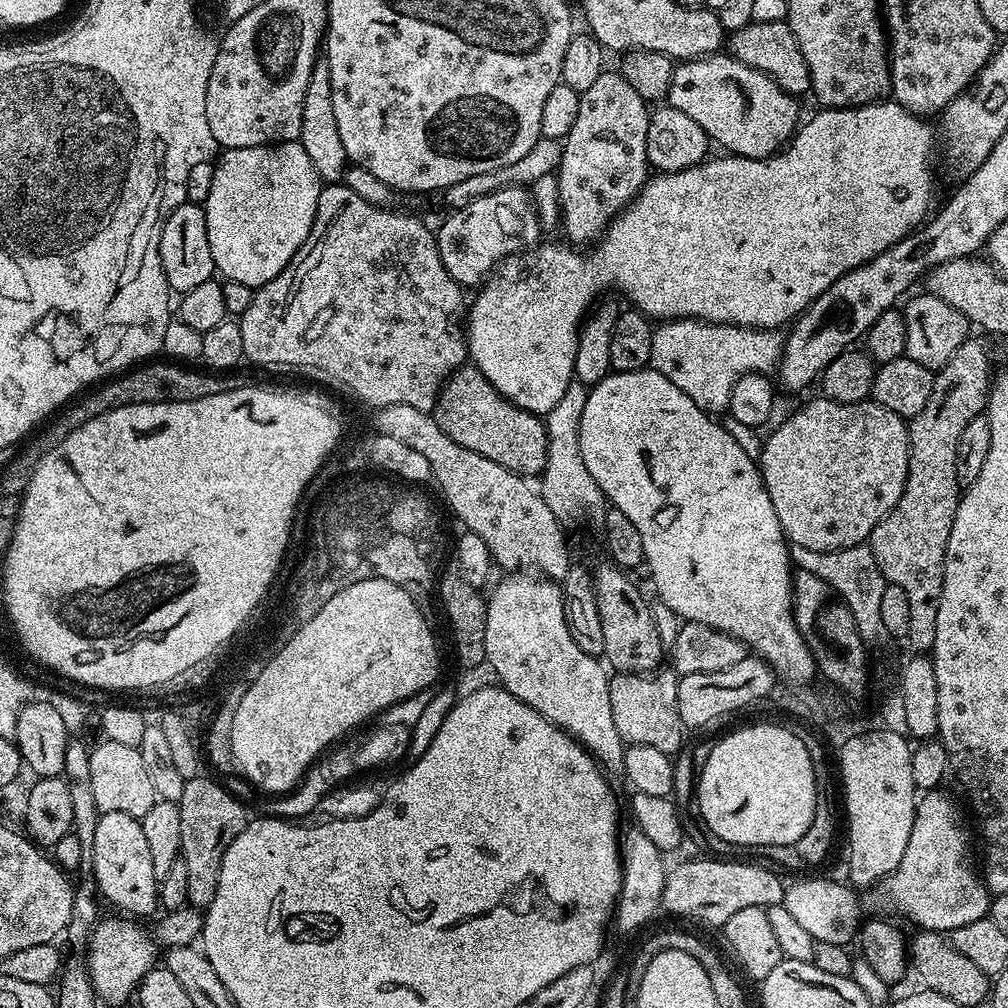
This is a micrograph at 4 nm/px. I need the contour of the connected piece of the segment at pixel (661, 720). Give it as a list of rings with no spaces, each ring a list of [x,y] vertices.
[[[655,670],[647,674],[638,672],[616,672],[608,681],[610,686],[610,714],[614,714],[614,726],[623,738],[625,745],[654,746],[654,750],[662,750],[669,754],[684,744],[686,729],[682,718],[678,714],[678,676],[675,671]]]

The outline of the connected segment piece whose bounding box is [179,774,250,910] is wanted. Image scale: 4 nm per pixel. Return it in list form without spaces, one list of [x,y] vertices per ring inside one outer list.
[[[201,774],[184,781],[179,803],[182,814],[180,859],[186,862],[188,870],[188,904],[197,910],[207,909],[209,902],[216,896],[218,874],[222,870],[222,854],[226,854],[230,842],[242,834],[250,819],[249,813],[244,813],[243,806],[222,785],[207,780],[206,776]]]

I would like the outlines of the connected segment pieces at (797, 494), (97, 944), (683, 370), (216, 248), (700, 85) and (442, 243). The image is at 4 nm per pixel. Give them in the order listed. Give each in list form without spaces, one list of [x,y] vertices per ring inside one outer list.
[[[827,398],[812,400],[805,408],[797,410],[793,416],[788,416],[772,433],[768,436],[768,441],[764,444],[760,456],[758,452],[758,467],[760,476],[764,480],[765,486],[770,494],[770,502],[774,502],[774,514],[778,514],[778,522],[784,531],[784,538],[789,545],[797,544],[804,546],[806,550],[816,551],[836,551],[845,550],[847,547],[858,547],[863,545],[868,539],[868,535],[894,510],[898,498],[902,498],[902,490],[906,486],[906,474],[908,473],[908,425],[905,417],[894,414],[894,410],[886,410],[886,406],[876,403],[869,398],[860,400],[857,404],[843,404],[834,402]]]
[[[132,918],[120,919],[124,920],[101,919],[92,932],[86,951],[88,977],[92,980],[97,997],[108,1004],[124,1004],[128,999],[131,1001],[142,978],[158,964],[156,944],[136,925],[139,923]]]
[[[669,320],[652,329],[650,366],[666,374],[694,406],[709,414],[727,413],[730,390],[742,374],[768,374],[779,365],[784,336],[771,328],[744,328],[740,324],[709,324],[707,320]]]
[[[287,140],[285,144],[263,144],[257,148],[223,149],[214,164],[214,183],[210,185],[210,194],[202,205],[216,272],[224,280],[242,282],[242,286],[253,290],[270,282],[291,262],[302,242],[306,242],[321,187],[320,175],[314,170],[306,150],[302,150],[295,140]]]
[[[713,54],[697,60],[681,60],[673,67],[667,107],[682,110],[702,126],[713,145],[721,144],[725,153],[764,160],[775,156],[791,141],[801,123],[797,97],[760,70],[754,70],[733,56]]]
[[[509,187],[494,190],[474,202],[470,202],[464,209],[458,209],[451,213],[449,220],[441,228],[438,228],[438,239],[436,245],[440,251],[440,258],[450,278],[454,278],[461,286],[468,284],[483,285],[486,277],[501,262],[523,253],[533,247],[541,239],[540,216],[536,213],[536,204],[532,201],[531,191],[527,187]]]

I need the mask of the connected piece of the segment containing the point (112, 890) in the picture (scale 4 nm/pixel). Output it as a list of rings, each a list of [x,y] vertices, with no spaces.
[[[106,812],[99,817],[94,837],[93,862],[94,862],[93,874],[96,876],[96,887],[98,889],[99,895],[103,897],[103,899],[105,896],[105,898],[108,899],[109,902],[112,903],[114,907],[121,908],[121,910],[124,911],[121,913],[131,914],[133,917],[141,918],[140,916],[148,916],[151,914],[152,911],[154,910],[157,911],[158,881],[156,875],[154,874],[154,865],[152,865],[152,861],[150,859],[150,849],[147,846],[146,837],[144,835],[142,826],[140,825],[139,819],[137,819],[137,817],[131,816],[130,814],[122,814],[121,812]]]

